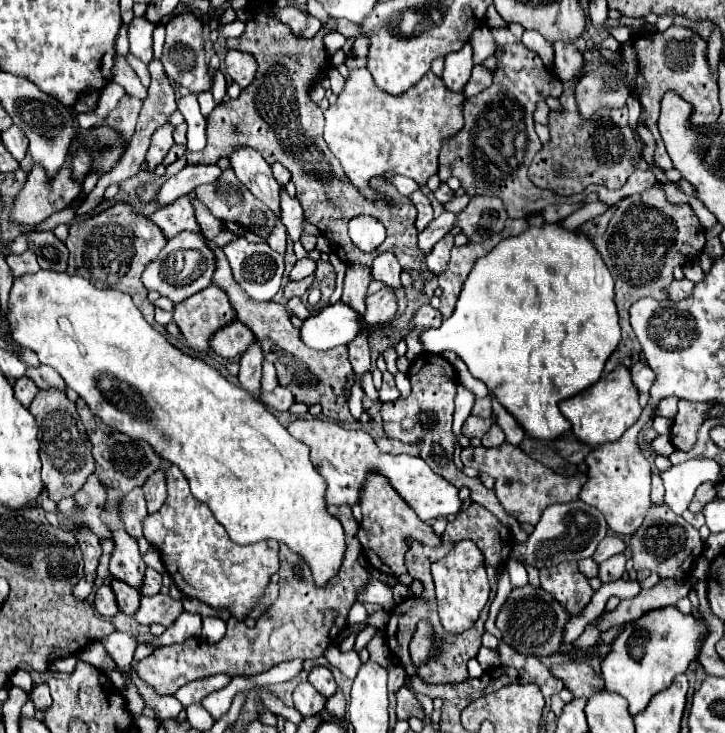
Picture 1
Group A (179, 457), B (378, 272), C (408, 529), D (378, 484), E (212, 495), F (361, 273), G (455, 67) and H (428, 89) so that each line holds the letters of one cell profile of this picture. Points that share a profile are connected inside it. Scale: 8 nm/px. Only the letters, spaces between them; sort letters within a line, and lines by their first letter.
A E
B
C D
F
G
H

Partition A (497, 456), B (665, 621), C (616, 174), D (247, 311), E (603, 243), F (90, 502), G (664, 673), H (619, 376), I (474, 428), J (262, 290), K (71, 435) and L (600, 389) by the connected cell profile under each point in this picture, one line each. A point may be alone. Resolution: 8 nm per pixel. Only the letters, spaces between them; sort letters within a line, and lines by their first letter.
A
B G
C
D
E
F
H L
I
J
K

